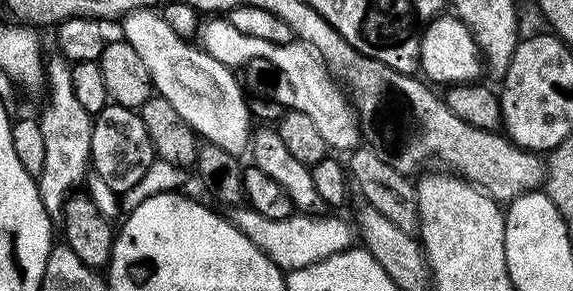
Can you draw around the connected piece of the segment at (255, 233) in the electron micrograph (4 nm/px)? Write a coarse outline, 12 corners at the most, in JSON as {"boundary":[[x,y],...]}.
{"boundary":[[235,207],[232,223],[286,272],[356,240],[338,214],[268,218]]}

